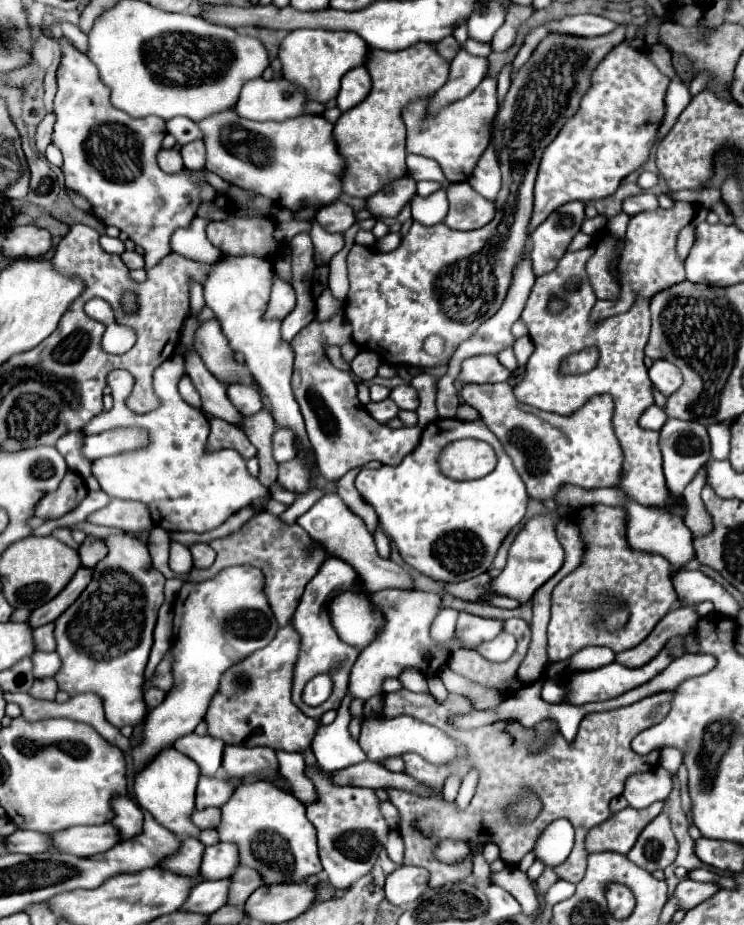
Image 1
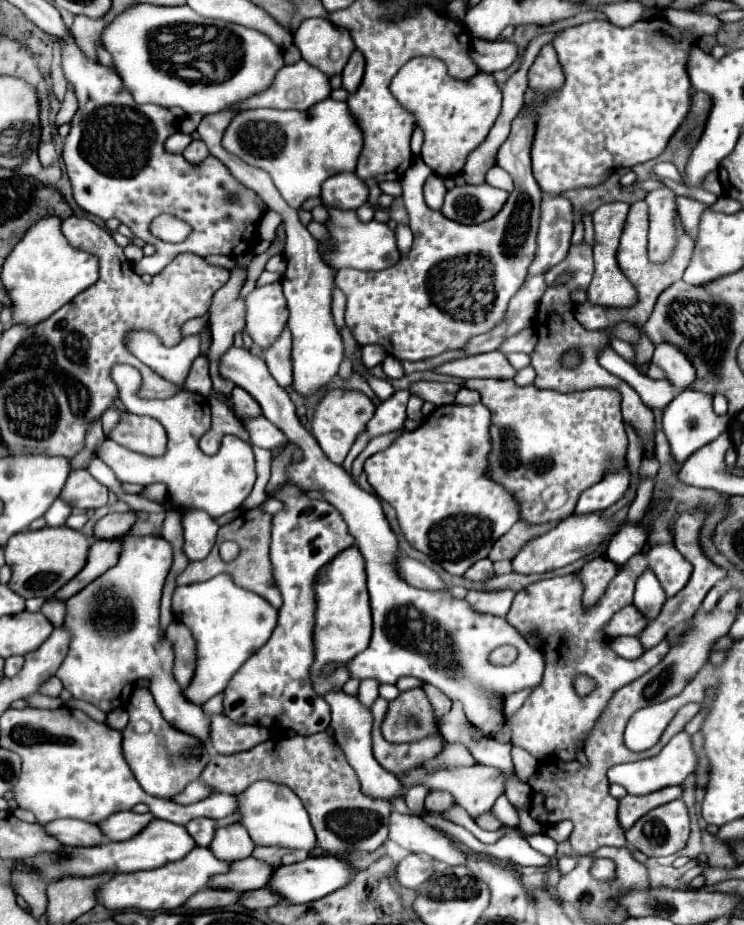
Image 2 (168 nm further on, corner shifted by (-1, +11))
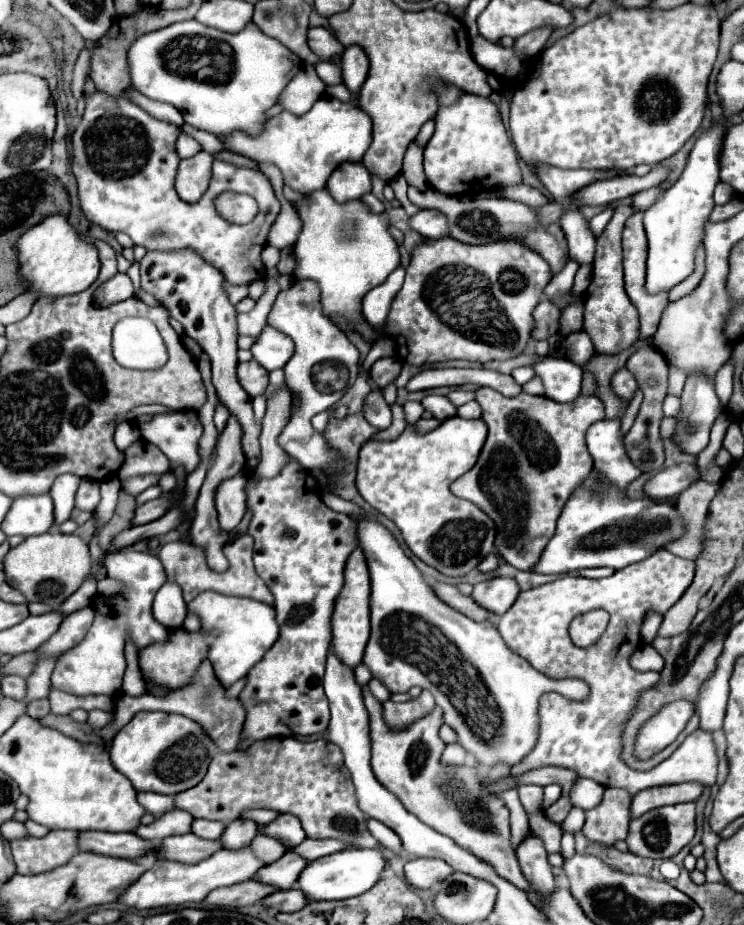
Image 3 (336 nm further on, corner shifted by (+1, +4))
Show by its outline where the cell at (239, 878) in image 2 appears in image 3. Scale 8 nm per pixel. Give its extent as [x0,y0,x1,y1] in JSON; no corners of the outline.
[254,852,308,890]

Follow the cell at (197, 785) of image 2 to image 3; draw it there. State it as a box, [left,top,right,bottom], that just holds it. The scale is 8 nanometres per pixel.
[136,792,172,816]

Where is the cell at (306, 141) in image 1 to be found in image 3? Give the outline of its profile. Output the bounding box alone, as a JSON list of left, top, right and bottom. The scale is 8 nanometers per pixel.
[222,96,372,194]

